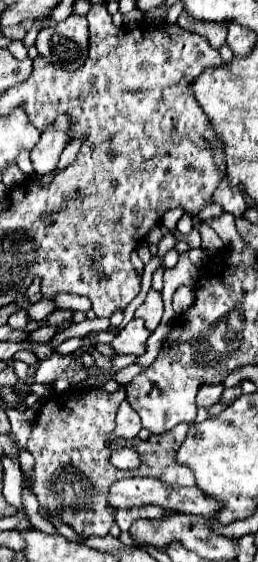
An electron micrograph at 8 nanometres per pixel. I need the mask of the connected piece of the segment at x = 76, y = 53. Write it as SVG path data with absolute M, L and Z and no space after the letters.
M71 16L57 28L43 28L35 48L51 64L73 72L85 64L89 48L89 24L85 16Z

